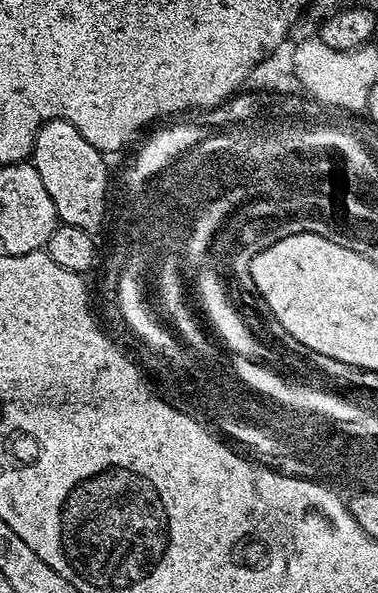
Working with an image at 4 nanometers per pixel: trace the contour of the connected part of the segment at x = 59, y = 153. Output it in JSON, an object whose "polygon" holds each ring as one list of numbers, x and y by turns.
{"polygon":[[46,121,39,128,35,137,33,150,33,164,37,175,41,175,41,183,45,183,45,191,49,191,49,199,53,199,53,207,57,207,57,215,64,225,81,227,85,231,93,233,93,227,97,224,97,215,102,215,103,209,109,200,107,191,107,165,104,154,94,149,85,138,67,121]]}

